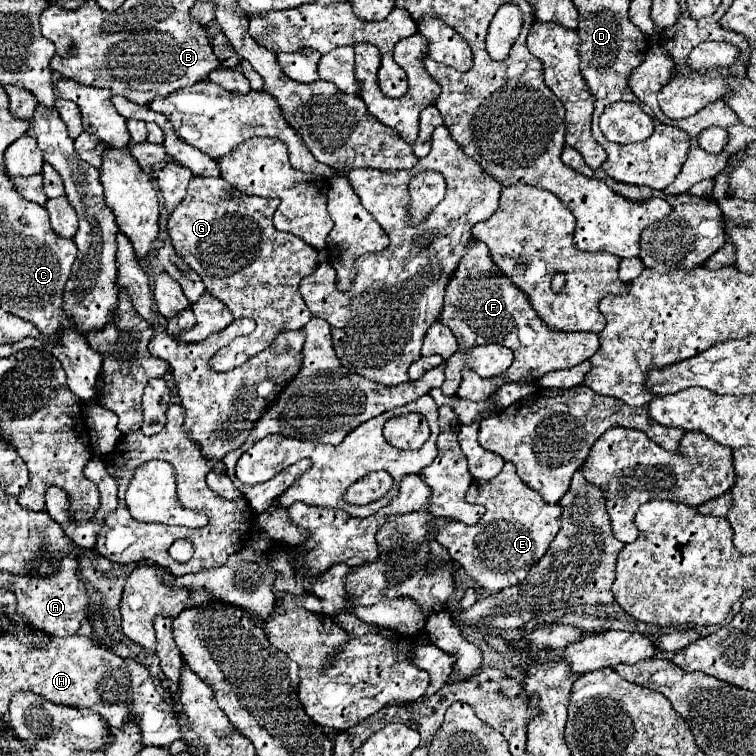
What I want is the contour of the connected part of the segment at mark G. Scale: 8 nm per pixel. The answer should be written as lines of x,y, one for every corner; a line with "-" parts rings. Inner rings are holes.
193,176
183,202
169,216
167,228
175,252
201,276
201,280
207,286
207,292
219,298
235,318
247,316
253,318
257,324
255,332
251,332
249,336
235,338
229,346
221,348
211,358
210,366
215,372
227,372
231,368
237,368
239,364
245,364
251,356
267,348
267,344
273,342
273,336
277,336
279,330
303,328
311,320
311,312
305,308
305,302
299,294
299,282
319,266
317,250
303,240
275,240
271,216
265,216
265,212
271,210
275,210
275,202
269,202
269,198
247,196
231,184
227,184
223,178

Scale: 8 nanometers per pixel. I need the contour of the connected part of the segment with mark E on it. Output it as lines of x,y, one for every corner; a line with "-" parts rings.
507,462
493,480
473,480
467,490
467,502
485,506
487,514
475,526
447,522
445,528
437,532
439,544
475,582
479,582
481,588
489,592
501,592
507,586
523,582
531,566
541,560
561,528
559,504
547,504
535,490
527,488
511,462

